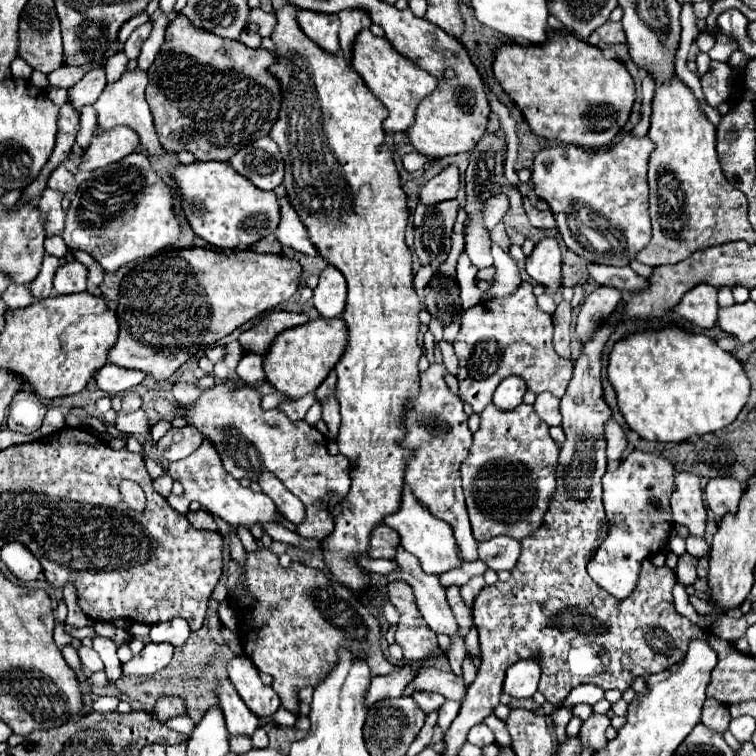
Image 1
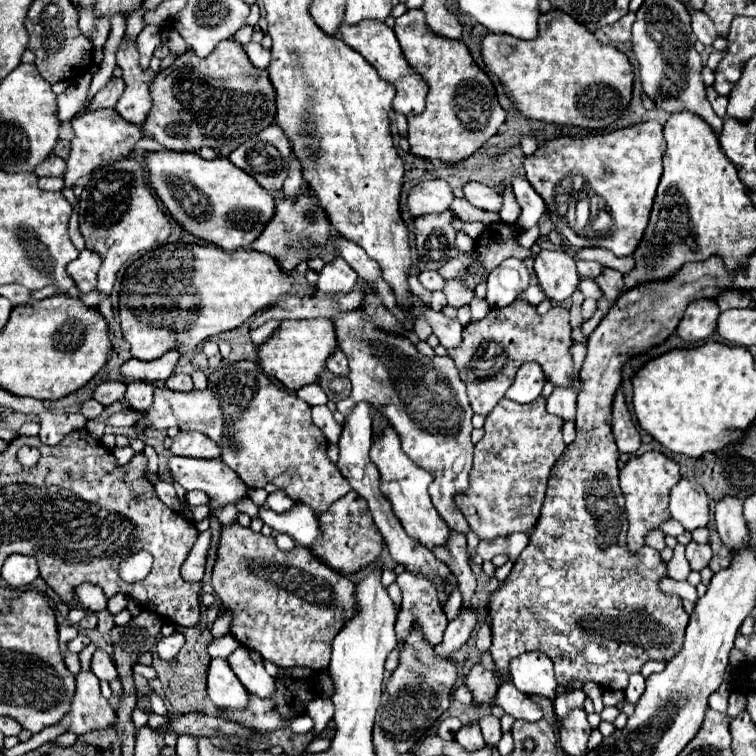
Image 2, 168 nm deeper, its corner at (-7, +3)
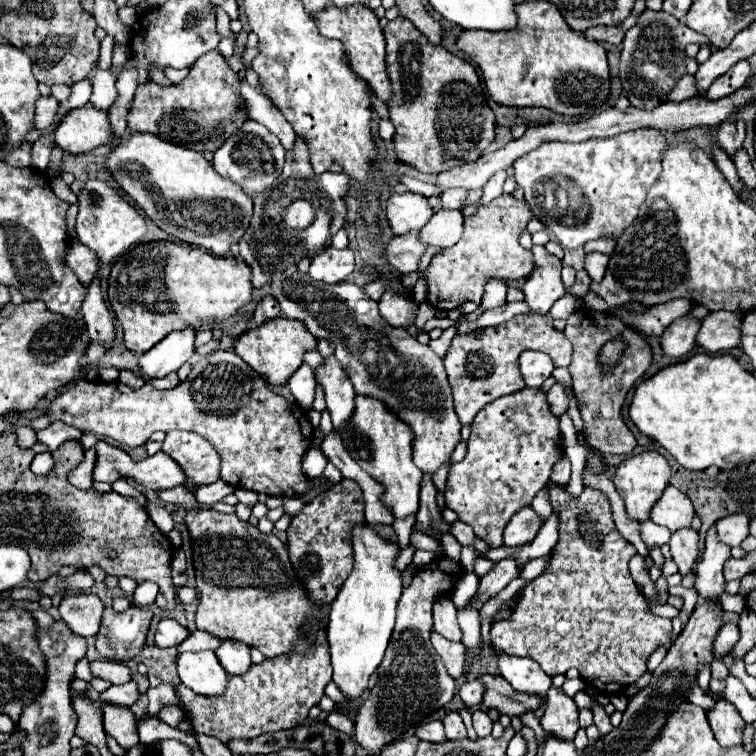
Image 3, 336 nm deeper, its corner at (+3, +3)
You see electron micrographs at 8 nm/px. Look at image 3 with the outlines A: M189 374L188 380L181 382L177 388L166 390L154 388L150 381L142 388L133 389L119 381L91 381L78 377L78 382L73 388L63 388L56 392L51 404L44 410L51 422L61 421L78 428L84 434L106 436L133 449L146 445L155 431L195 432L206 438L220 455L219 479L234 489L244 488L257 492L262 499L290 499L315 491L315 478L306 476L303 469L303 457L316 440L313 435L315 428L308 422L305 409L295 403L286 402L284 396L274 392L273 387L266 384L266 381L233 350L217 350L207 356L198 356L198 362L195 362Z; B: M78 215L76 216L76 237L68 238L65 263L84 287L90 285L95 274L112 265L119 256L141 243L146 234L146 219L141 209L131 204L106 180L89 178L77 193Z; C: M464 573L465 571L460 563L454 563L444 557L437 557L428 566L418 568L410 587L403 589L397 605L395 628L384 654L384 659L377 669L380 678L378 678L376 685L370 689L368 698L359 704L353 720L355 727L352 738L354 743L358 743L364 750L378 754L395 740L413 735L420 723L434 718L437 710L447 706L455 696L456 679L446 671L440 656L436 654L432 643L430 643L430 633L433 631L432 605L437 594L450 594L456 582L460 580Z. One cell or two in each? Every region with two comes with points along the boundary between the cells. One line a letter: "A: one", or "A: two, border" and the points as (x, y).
A: one
B: two, border (76, 236), (98, 259), (99, 268)
C: one

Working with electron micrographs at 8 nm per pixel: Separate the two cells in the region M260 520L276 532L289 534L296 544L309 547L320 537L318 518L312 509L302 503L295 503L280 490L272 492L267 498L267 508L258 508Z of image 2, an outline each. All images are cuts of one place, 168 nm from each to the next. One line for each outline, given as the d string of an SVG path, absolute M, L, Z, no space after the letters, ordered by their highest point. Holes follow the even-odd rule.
M280 490L272 492L267 498L267 508L279 514L286 513L294 507L294 500Z
M294 503L293 509L282 514L260 506L258 517L276 532L289 534L296 544L303 546L309 547L321 534L317 516L311 508L302 503Z

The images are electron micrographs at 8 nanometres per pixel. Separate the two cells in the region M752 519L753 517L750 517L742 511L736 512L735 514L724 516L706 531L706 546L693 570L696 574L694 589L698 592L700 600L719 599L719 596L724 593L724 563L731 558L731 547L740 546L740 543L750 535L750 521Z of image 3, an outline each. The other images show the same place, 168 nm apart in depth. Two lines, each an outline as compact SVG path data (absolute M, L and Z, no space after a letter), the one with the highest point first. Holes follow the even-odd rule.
M740 511L718 520L718 537L721 542L731 547L740 546L740 543L750 535L750 521L752 519L753 517Z
M717 523L710 526L705 538L706 546L693 570L696 574L694 589L700 600L719 599L725 591L723 567L726 560L731 558L731 546L721 542Z

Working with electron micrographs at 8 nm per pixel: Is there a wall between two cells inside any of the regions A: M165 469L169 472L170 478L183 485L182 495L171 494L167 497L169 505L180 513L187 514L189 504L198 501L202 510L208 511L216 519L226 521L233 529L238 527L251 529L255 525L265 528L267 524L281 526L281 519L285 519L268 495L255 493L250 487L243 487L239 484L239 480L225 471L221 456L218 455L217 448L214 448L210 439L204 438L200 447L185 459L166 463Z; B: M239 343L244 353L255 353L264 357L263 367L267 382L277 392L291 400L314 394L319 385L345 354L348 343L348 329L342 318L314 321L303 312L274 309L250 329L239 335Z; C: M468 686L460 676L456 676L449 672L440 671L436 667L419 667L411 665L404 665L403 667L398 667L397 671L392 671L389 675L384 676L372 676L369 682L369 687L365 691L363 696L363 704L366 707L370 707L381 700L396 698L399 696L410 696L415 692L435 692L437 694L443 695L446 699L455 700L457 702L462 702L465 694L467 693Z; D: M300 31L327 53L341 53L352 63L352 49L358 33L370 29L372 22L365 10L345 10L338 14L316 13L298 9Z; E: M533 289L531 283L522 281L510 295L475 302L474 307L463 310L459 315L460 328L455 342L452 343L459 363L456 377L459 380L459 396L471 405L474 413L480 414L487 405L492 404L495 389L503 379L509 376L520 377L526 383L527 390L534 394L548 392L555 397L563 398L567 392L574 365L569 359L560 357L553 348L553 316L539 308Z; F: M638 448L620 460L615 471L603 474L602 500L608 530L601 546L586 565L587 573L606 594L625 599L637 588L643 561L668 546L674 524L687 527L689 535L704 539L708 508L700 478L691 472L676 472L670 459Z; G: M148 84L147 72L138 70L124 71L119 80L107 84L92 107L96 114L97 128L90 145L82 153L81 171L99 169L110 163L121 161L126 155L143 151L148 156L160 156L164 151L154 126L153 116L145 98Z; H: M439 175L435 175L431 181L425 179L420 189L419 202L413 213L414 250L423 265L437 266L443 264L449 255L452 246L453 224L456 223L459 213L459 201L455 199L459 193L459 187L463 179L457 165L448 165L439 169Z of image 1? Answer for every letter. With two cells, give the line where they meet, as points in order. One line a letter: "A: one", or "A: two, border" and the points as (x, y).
A: one
B: two, border (309, 321), (283, 330), (272, 341), (264, 358)
C: two, border (419, 667), (412, 679), (404, 687), (403, 694)
D: two, border (338, 14), (339, 26), (337, 37), (341, 52)
E: one
F: two, border (676, 472), (673, 478), (673, 490), (669, 498), (672, 521), (674, 523)
G: two, border (96, 130), (106, 131), (113, 126), (128, 125), (136, 132), (141, 150)
H: two, border (454, 199), (449, 198), (430, 205), (419, 201)

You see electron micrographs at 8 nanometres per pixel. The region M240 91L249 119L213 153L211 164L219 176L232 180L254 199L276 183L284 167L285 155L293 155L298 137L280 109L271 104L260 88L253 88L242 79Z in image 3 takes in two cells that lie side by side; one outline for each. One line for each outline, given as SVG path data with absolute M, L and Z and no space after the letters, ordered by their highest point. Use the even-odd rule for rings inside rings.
M245 79L241 80L240 91L249 119L266 126L282 143L285 155L293 155L298 137L280 109L271 104L260 88L253 88Z
M250 119L213 154L211 164L218 175L238 184L253 199L276 183L285 163L282 143L266 126Z

